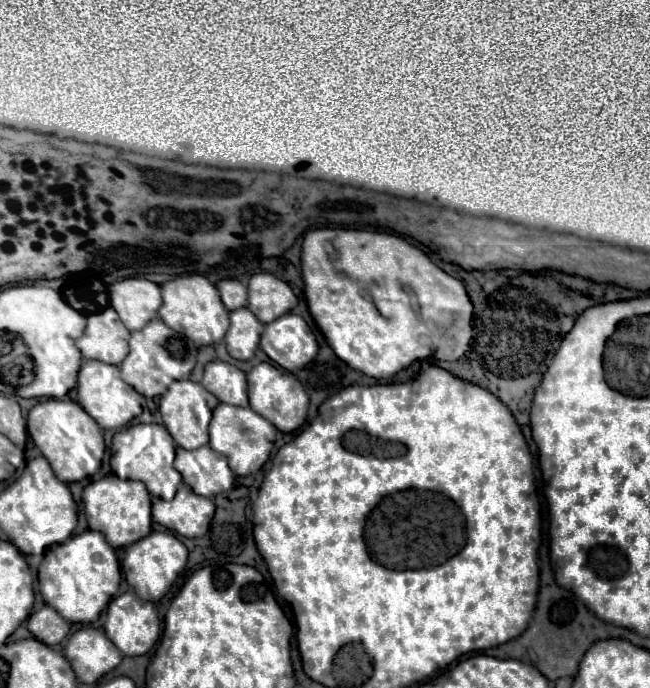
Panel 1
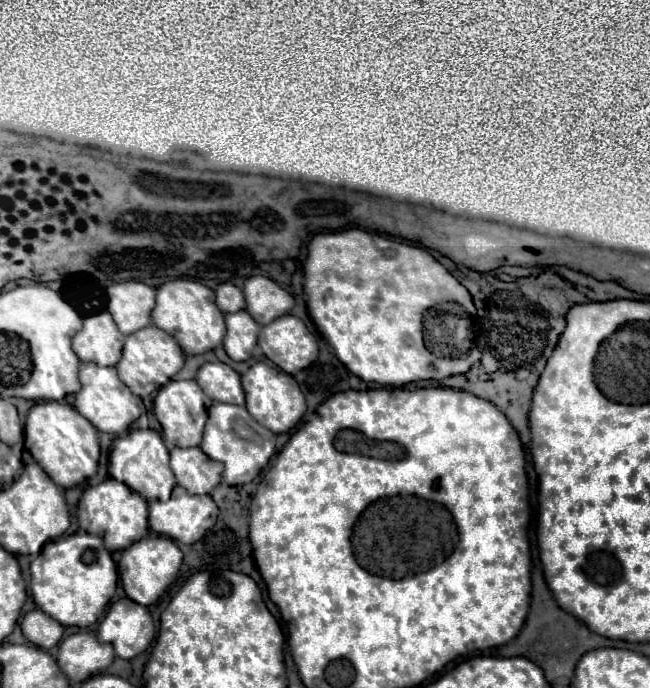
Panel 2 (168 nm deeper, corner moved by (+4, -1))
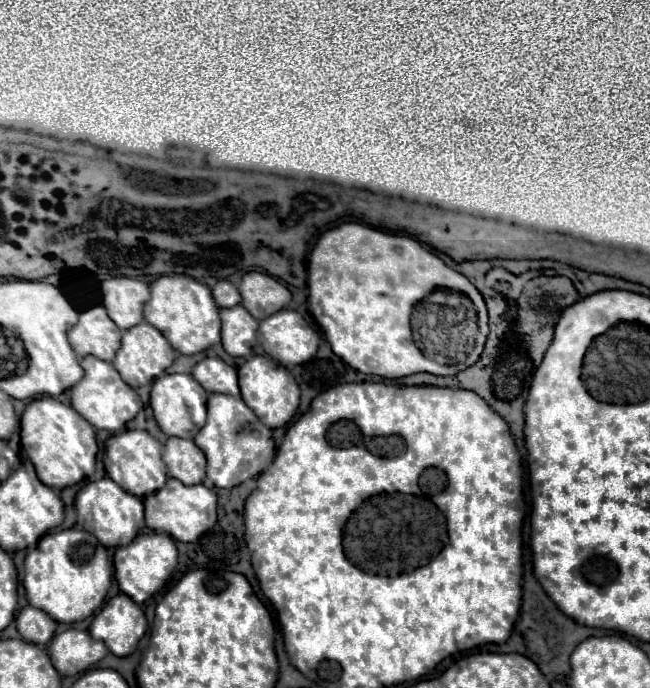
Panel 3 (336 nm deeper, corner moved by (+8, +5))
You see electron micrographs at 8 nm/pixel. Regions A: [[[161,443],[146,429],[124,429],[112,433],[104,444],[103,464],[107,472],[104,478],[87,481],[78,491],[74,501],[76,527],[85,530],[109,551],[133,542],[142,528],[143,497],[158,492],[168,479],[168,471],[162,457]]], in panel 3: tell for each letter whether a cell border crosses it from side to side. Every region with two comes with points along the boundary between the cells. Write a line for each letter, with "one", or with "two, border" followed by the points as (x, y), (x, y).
A: two, border (106, 475), (126, 491), (141, 498)

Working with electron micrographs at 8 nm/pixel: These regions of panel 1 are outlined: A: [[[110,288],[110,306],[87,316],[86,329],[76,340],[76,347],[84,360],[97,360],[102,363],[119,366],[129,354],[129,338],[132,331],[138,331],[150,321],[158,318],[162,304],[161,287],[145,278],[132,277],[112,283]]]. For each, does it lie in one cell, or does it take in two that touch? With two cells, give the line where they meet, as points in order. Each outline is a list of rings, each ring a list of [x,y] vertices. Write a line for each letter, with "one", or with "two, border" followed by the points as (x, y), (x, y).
A: two, border (110, 306), (119, 319), (130, 332)

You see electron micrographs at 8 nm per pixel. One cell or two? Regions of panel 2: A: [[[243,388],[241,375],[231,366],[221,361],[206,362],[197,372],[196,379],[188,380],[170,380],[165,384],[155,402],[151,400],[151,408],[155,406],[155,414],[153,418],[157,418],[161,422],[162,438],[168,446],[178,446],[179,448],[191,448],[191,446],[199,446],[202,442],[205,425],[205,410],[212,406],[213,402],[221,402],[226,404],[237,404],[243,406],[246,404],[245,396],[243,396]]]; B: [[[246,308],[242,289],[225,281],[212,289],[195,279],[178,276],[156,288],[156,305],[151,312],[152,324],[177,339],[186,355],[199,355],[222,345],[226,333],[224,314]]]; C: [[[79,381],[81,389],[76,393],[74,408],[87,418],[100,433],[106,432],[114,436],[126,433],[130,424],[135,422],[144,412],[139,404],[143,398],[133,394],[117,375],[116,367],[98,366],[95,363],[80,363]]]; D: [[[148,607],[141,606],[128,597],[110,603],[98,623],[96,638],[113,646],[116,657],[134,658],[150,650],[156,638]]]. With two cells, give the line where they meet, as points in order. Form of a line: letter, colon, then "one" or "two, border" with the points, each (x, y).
A: two, border (196, 379), (196, 383), (210, 401), (209, 407)
B: two, border (214, 289), (215, 303), (224, 313)
C: one
D: one

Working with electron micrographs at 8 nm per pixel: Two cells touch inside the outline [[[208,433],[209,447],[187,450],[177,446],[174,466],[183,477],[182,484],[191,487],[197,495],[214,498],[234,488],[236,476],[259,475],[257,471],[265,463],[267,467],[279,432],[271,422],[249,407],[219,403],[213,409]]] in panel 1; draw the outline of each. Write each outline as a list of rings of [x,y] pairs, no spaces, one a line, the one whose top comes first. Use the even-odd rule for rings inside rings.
[[[219,403],[213,409],[209,422],[209,447],[218,454],[224,455],[229,462],[229,468],[234,476],[259,475],[257,471],[271,460],[275,448],[274,443],[279,433],[277,428],[264,417],[261,417],[249,407],[235,407],[226,403]]]
[[[177,446],[174,466],[183,477],[182,484],[191,487],[191,490],[197,495],[214,498],[235,486],[235,476],[229,468],[229,462],[224,455],[218,454],[218,451],[214,451],[212,447],[187,450]]]

